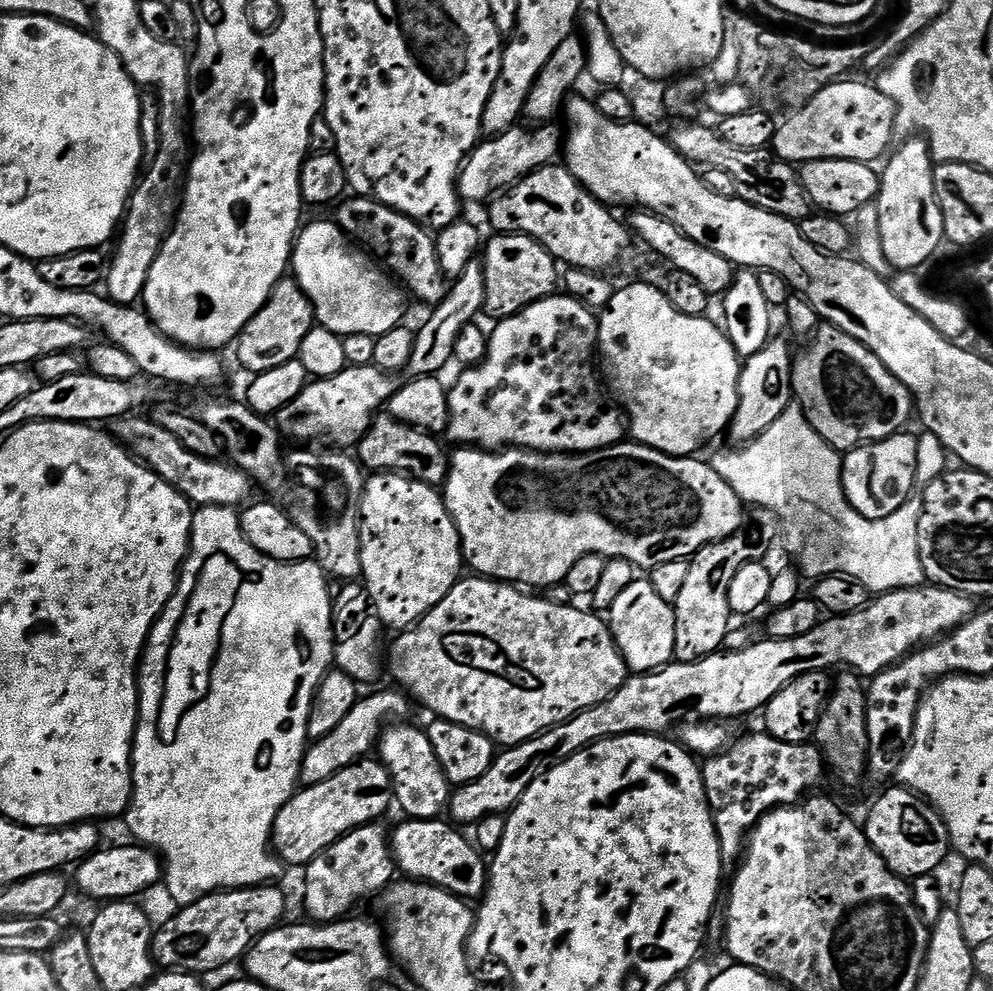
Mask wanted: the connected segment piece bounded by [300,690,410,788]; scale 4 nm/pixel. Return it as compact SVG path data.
M395 691L376 692L365 700L364 697L357 699L354 710L350 710L350 714L346 714L346 718L342 718L342 722L338 722L338 726L330 730L330 734L309 743L304 754L304 762L300 766L300 784L303 787L309 788L318 782L326 782L326 778L334 778L338 770L346 770L346 766L365 759L371 753L368 751L371 748L373 751L377 747L380 734L386 726L409 719L409 697L403 691Z

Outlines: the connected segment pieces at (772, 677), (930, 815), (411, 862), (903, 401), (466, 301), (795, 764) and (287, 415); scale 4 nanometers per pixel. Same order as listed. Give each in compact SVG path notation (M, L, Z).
M921 586L919 588L896 588L869 599L868 605L862 610L851 612L845 616L828 616L821 619L809 633L794 638L775 640L763 638L757 642L750 642L745 648L735 650L721 650L712 656L707 656L694 662L681 664L673 662L659 668L657 672L637 672L629 675L628 679L618 686L618 690L606 702L598 702L598 706L590 706L578 714L571 716L566 722L555 724L547 728L533 740L521 744L505 747L497 755L495 762L478 778L469 784L461 784L451 793L451 819L457 825L475 825L477 820L487 816L507 814L516 807L517 802L526 794L530 782L538 779L542 773L558 766L573 752L581 752L599 740L609 740L615 736L635 736L637 734L664 734L667 728L675 729L685 722L732 722L735 716L748 716L751 712L759 713L786 686L807 672L828 672L832 668L843 666L861 677L871 678L896 664L904 656L909 656L917 648L939 640L941 636L962 626L974 615L973 597L962 592L955 592L949 588L939 586Z
M895 786L888 788L872 804L868 812L868 821L863 821L862 827L870 846L878 850L878 854L886 862L895 876L915 878L931 876L936 867L950 853L948 827L933 804L928 803L922 796L911 792L909 788Z
M408 818L403 821L405 824L397 826L396 832L394 828L390 836L390 847L395 867L399 871L401 868L407 879L418 880L421 884L432 884L435 888L444 888L468 902L479 901L488 887L489 865L475 843L469 837L467 840L460 833L463 831L459 827L445 820Z
M821 323L807 341L808 349L797 355L792 362L792 391L799 407L804 409L810 426L827 444L843 454L852 451L858 444L867 444L874 440L885 440L896 432L909 427L908 419L914 416L912 393L862 342L850 338L832 324Z
M479 259L472 260L470 266L466 266L466 271L463 272L457 280L451 281L450 287L445 291L444 301L435 305L431 309L432 312L428 316L428 321L421 326L420 332L415 333L416 341L414 342L414 350L410 354L410 362L408 363L406 372L409 377L417 376L436 376L449 363L454 360L454 346L458 342L458 334L462 334L462 330L467 324L473 323L477 318L476 315L481 315L484 312L484 298L486 296L486 282L484 281L484 265Z
M760 732L741 740L733 739L723 751L707 757L702 764L704 793L712 808L720 858L728 866L741 859L752 829L767 812L800 803L813 790L819 789L816 787L820 779L826 776L824 757L815 743L782 742Z
M367 364L361 368L347 367L325 380L313 379L304 387L302 394L277 412L274 423L285 437L301 440L308 446L311 440L320 440L325 436L329 445L340 450L359 445L361 438L370 430L373 420L387 405L388 399L401 386L399 375L383 372L381 368Z

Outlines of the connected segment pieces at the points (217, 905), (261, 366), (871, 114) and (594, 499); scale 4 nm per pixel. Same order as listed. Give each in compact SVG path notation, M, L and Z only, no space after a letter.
M276 886L212 892L177 912L180 913L166 921L161 932L159 929L153 935L152 959L161 969L189 974L216 972L235 960L237 963L259 936L280 927L285 919L284 896Z
M285 278L274 286L266 306L246 322L240 335L234 341L236 360L248 371L248 374L275 370L277 366L286 366L286 362L297 359L302 350L306 334L316 324L316 311L302 286L295 278Z
M841 78L834 84L827 84L810 103L795 109L791 113L792 117L785 124L783 121L777 127L776 137L773 138L770 145L771 151L776 151L773 152L775 159L783 160L784 163L793 166L822 158L850 158L854 162L872 164L880 155L883 157L893 147L892 131L897 131L898 128L896 101L891 100L875 83L863 84L860 80L852 79Z
M621 442L608 448L599 448L593 452L531 452L528 448L506 448L503 450L485 450L460 446L450 456L448 477L442 486L444 504L448 508L450 518L454 518L454 526L458 526L460 549L464 551L467 567L473 573L490 580L498 580L527 586L532 590L548 590L553 585L563 584L568 579L570 570L574 570L574 562L586 556L603 556L625 560L636 565L637 569L650 570L654 566L662 566L662 562L688 560L700 548L724 540L739 532L746 519L746 505L734 494L734 490L722 478L722 474L714 471L711 463L700 461L700 458L686 456L667 456L645 444Z

